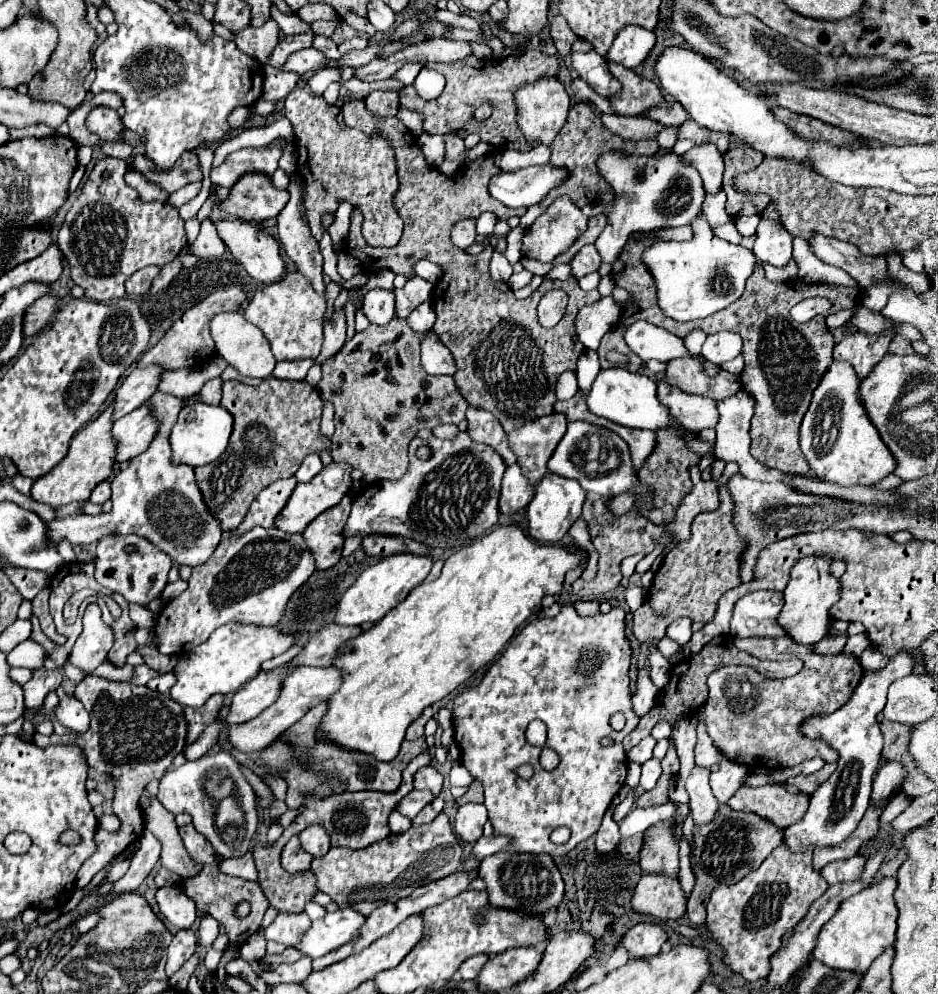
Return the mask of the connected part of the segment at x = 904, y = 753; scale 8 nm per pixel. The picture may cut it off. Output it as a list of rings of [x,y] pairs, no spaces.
[[[880,713],[878,715],[878,725],[880,725],[880,731],[884,735],[884,749],[882,749],[882,755],[886,759],[896,759],[900,763],[906,765],[906,769],[916,769],[914,767],[914,759],[912,755],[908,753],[908,743],[910,743],[910,727],[906,725],[900,725],[900,723],[892,723],[888,719],[884,719],[884,715]]]

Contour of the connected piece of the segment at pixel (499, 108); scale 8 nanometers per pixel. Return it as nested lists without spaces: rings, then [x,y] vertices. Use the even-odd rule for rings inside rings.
[[[536,51],[526,53],[522,57],[508,57],[502,61],[478,59],[472,55],[472,57],[456,61],[456,63],[434,65],[434,69],[438,69],[446,77],[446,87],[438,99],[426,101],[426,99],[418,97],[414,85],[404,87],[400,93],[400,103],[404,107],[418,109],[426,115],[424,131],[440,133],[440,135],[454,133],[458,137],[466,137],[466,133],[478,133],[484,143],[494,145],[498,149],[516,149],[516,151],[528,152],[535,147],[527,142],[516,122],[514,91],[516,91],[516,87],[520,87],[520,83],[536,81],[542,75],[546,75],[546,77],[556,75],[558,73],[556,57],[548,57],[548,55],[536,53]],[[482,103],[490,103],[494,107],[492,117],[486,121],[476,121],[476,119],[472,119],[472,111]]]

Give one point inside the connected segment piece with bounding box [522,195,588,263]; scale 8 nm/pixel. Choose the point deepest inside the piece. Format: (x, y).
(558, 227)

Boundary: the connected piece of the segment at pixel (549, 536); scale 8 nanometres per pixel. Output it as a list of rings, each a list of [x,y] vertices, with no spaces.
[[[546,473],[546,477],[536,485],[534,499],[528,505],[528,533],[532,539],[540,543],[560,543],[572,523],[582,515],[582,503],[584,503],[586,491],[582,491],[580,483],[574,479],[564,479],[554,473]]]

